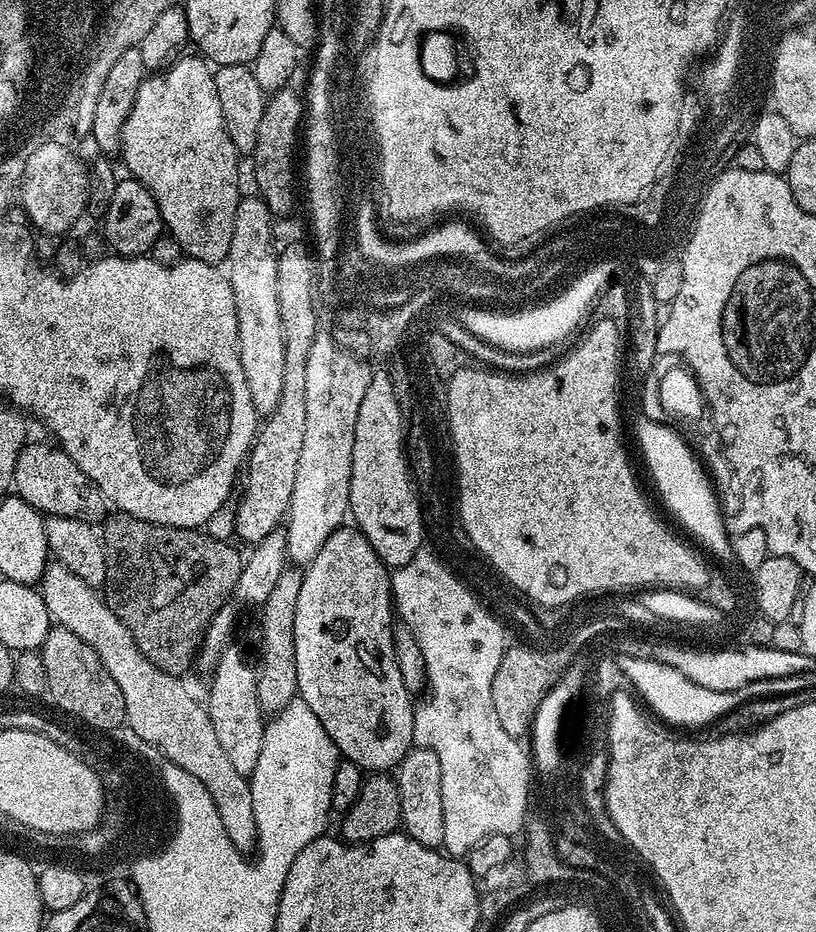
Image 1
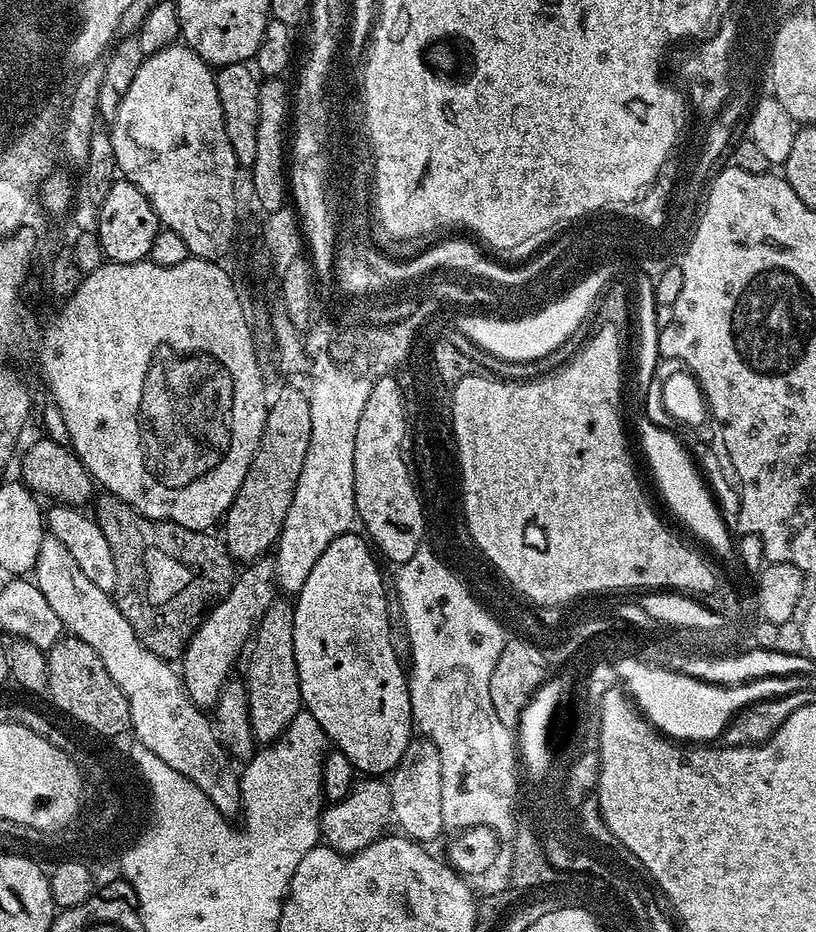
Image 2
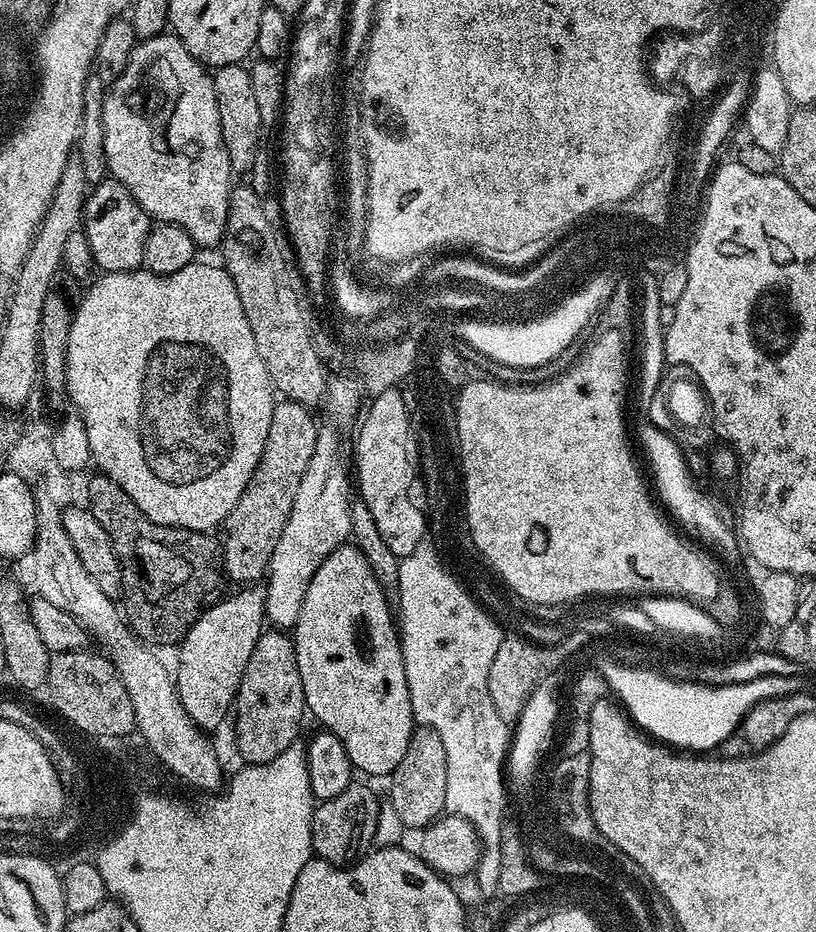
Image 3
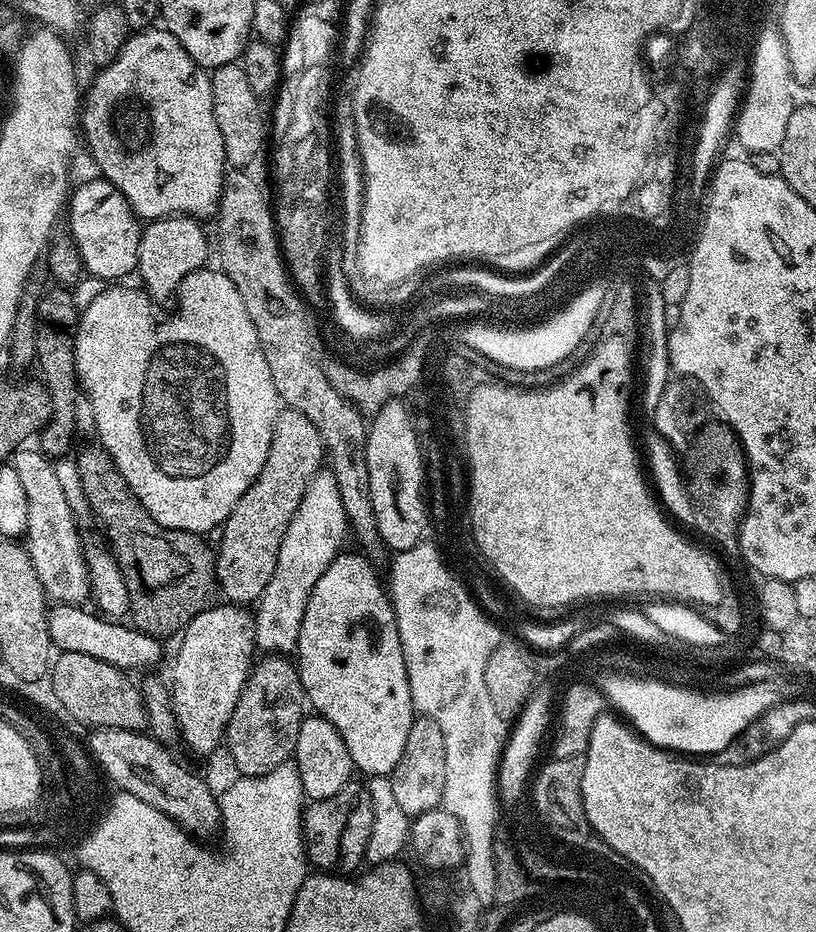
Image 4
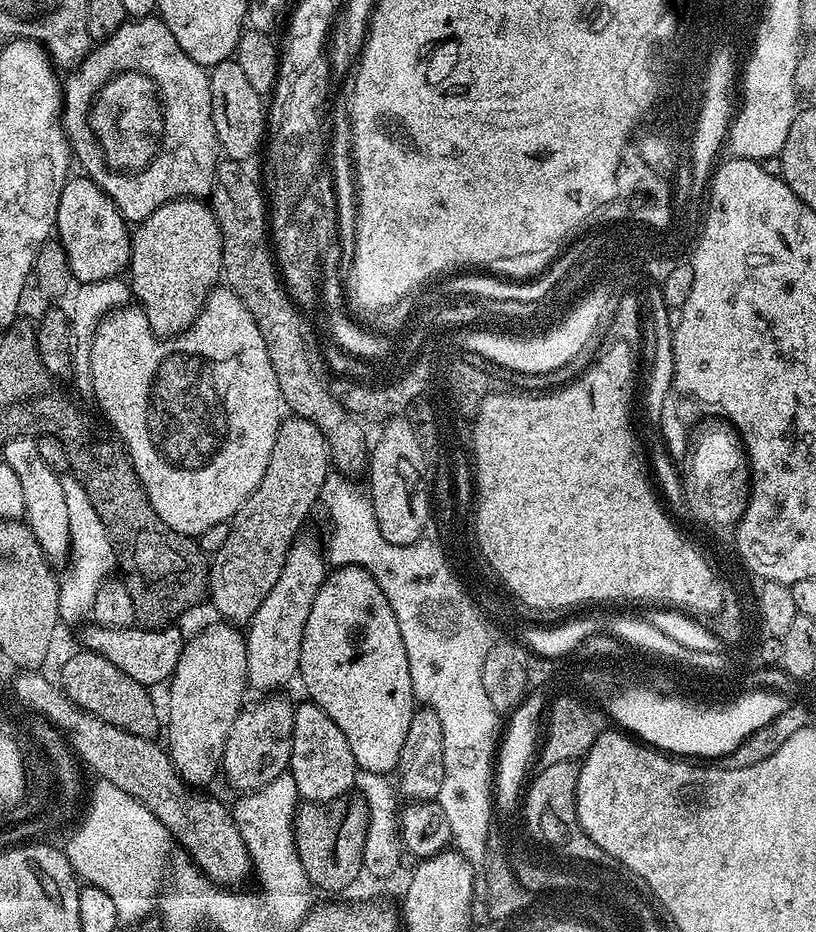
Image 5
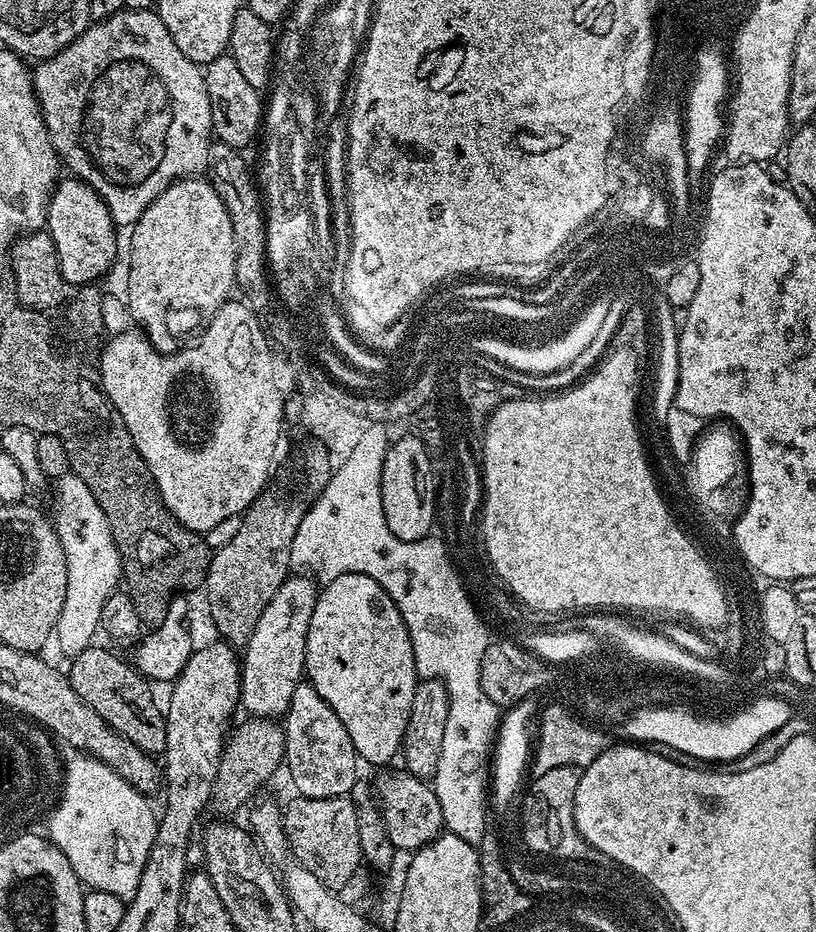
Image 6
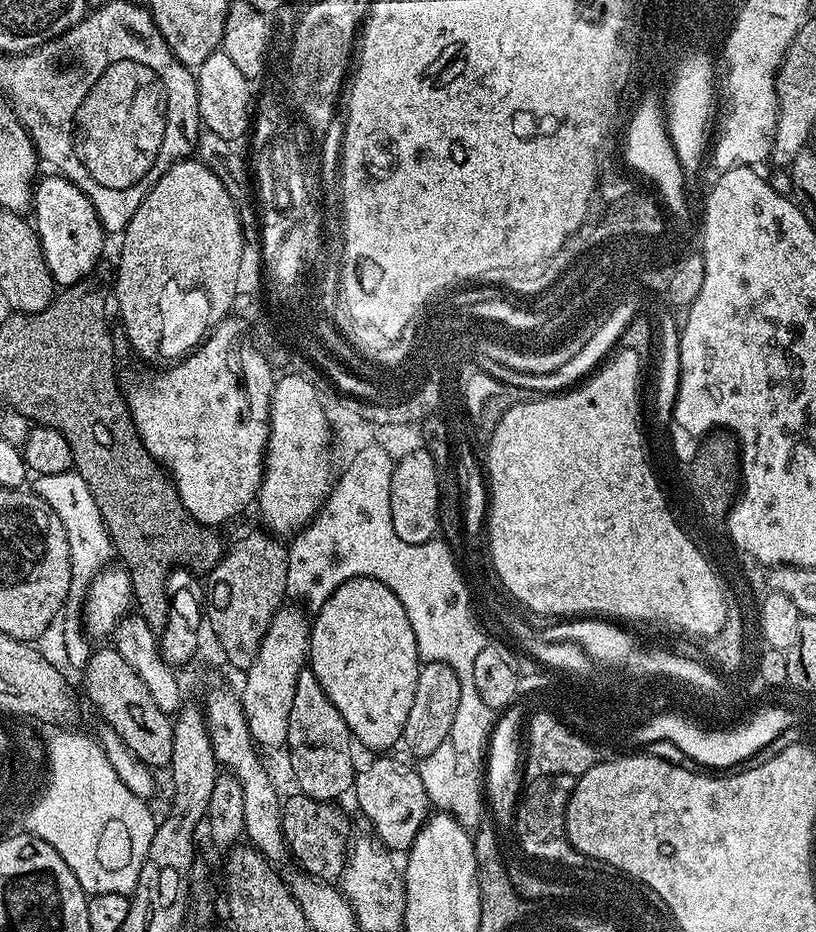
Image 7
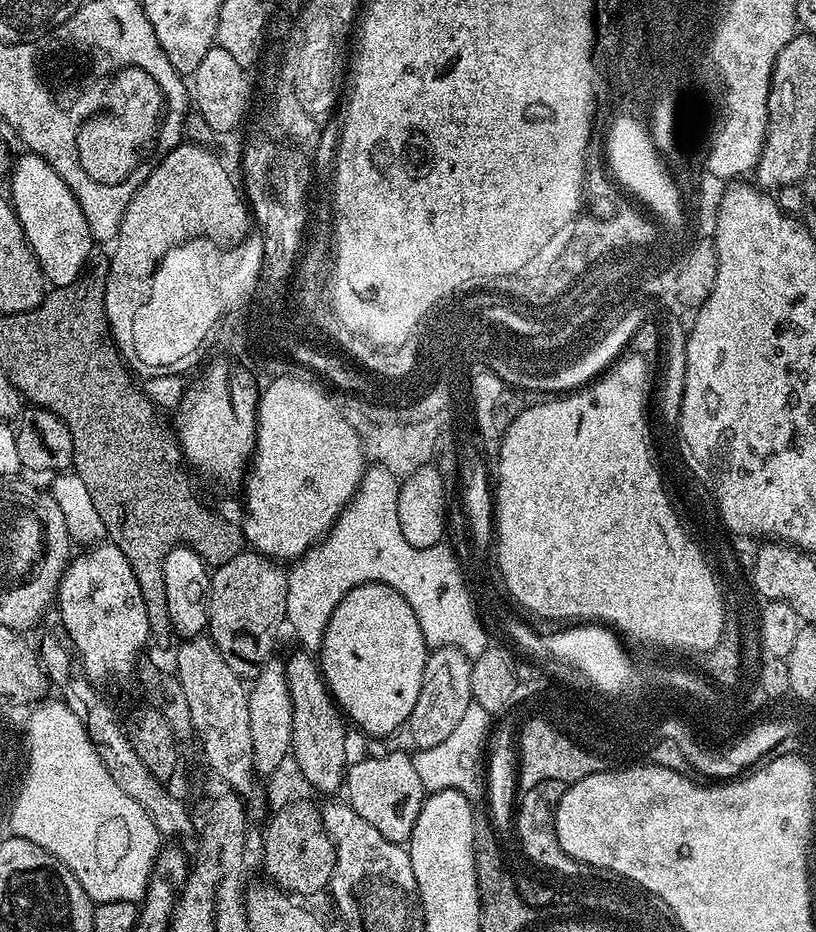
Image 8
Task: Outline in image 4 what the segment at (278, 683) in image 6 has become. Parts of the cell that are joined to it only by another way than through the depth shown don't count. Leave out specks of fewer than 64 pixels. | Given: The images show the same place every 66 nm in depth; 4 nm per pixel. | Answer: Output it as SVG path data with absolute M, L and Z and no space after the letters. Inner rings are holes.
M331 470L316 472L310 486L306 486L306 494L302 494L302 502L294 518L290 518L290 526L286 526L282 546L278 546L274 578L266 582L266 590L254 608L256 646L261 653L295 653L310 594L314 586L318 586L318 578L326 574L326 566L330 566L330 562L340 555L345 547L344 535L347 537L349 532L342 494L338 494L334 474Z

